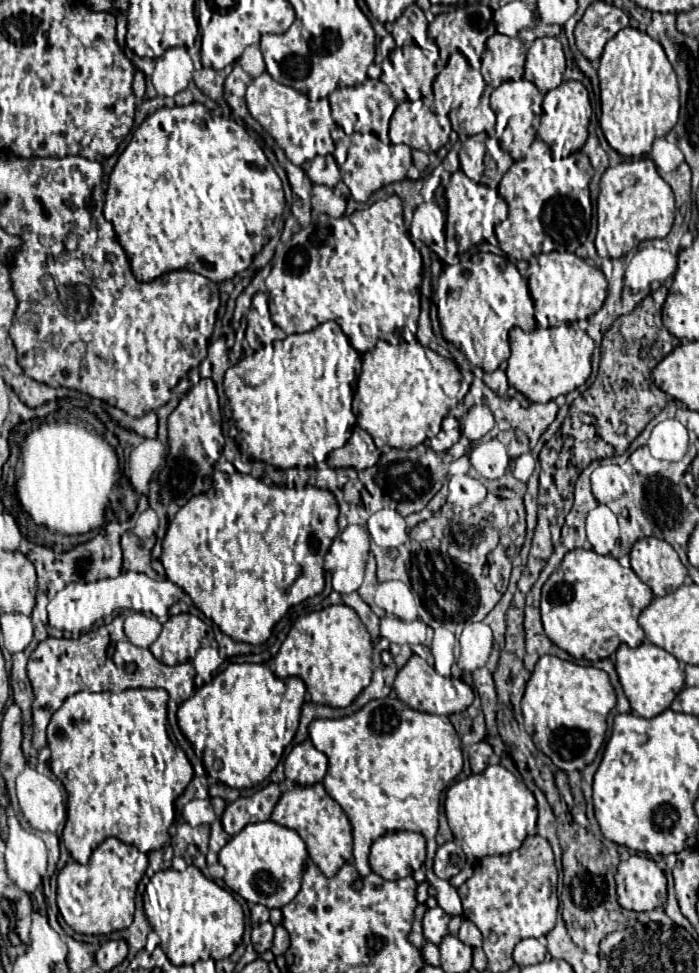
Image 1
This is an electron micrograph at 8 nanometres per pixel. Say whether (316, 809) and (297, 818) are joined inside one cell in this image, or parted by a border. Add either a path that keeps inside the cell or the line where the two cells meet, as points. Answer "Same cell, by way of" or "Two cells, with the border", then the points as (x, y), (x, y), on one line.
Same cell, by way of (306, 813)

